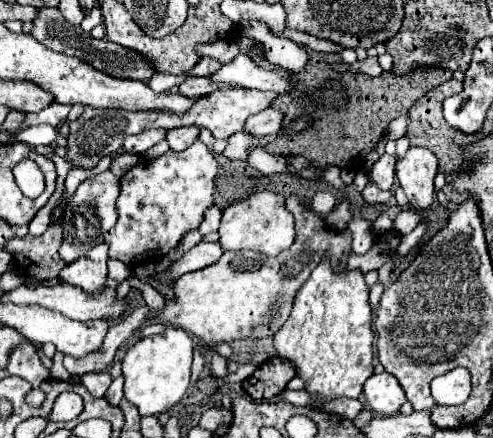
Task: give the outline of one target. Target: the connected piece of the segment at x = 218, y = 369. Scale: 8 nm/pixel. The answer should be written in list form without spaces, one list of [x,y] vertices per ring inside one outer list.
[[[211,346],[213,350],[213,356],[211,356],[211,370],[213,370],[213,376],[217,378],[223,378],[227,374],[227,360],[223,356],[219,356],[216,346]]]

